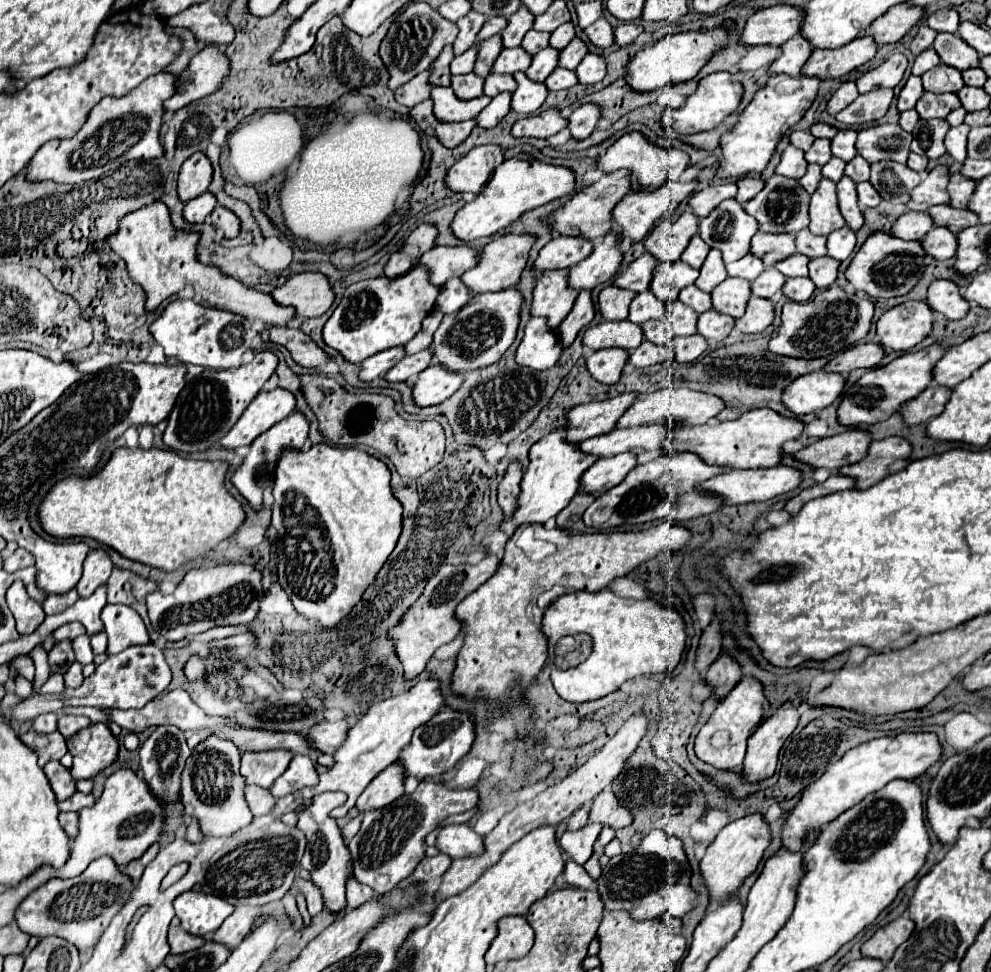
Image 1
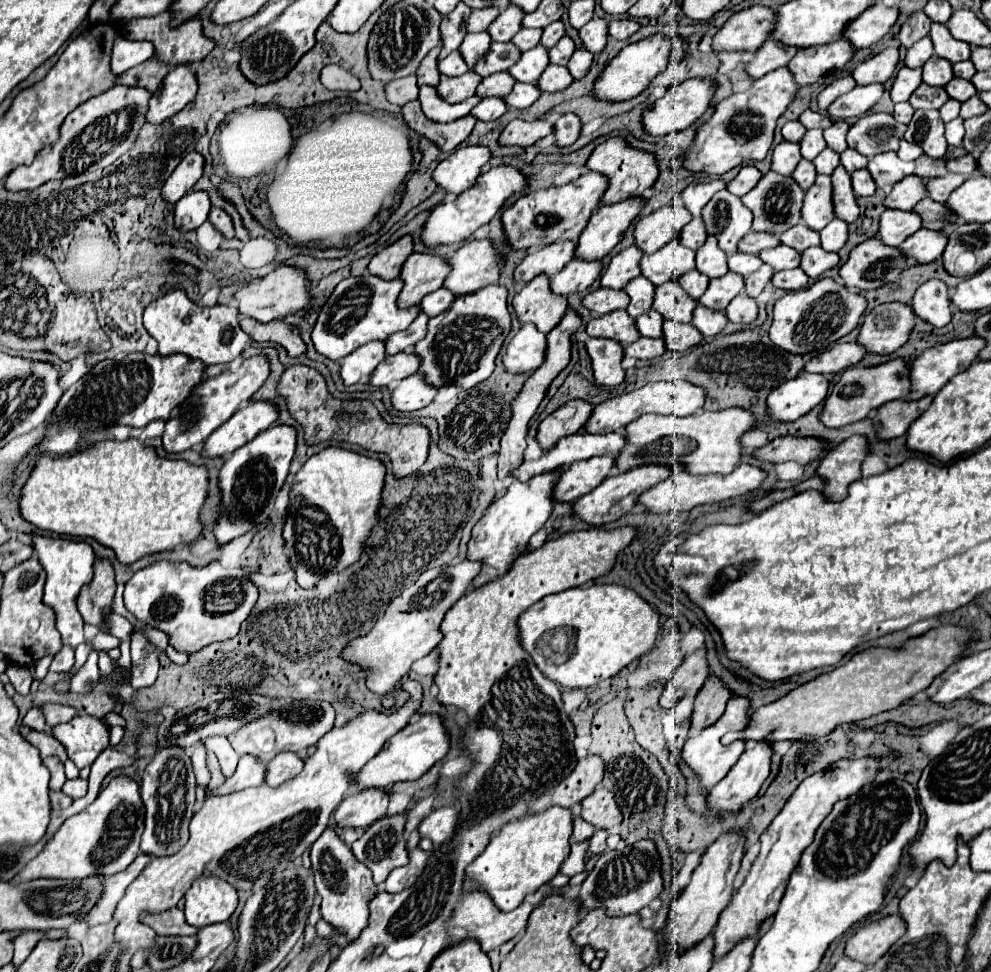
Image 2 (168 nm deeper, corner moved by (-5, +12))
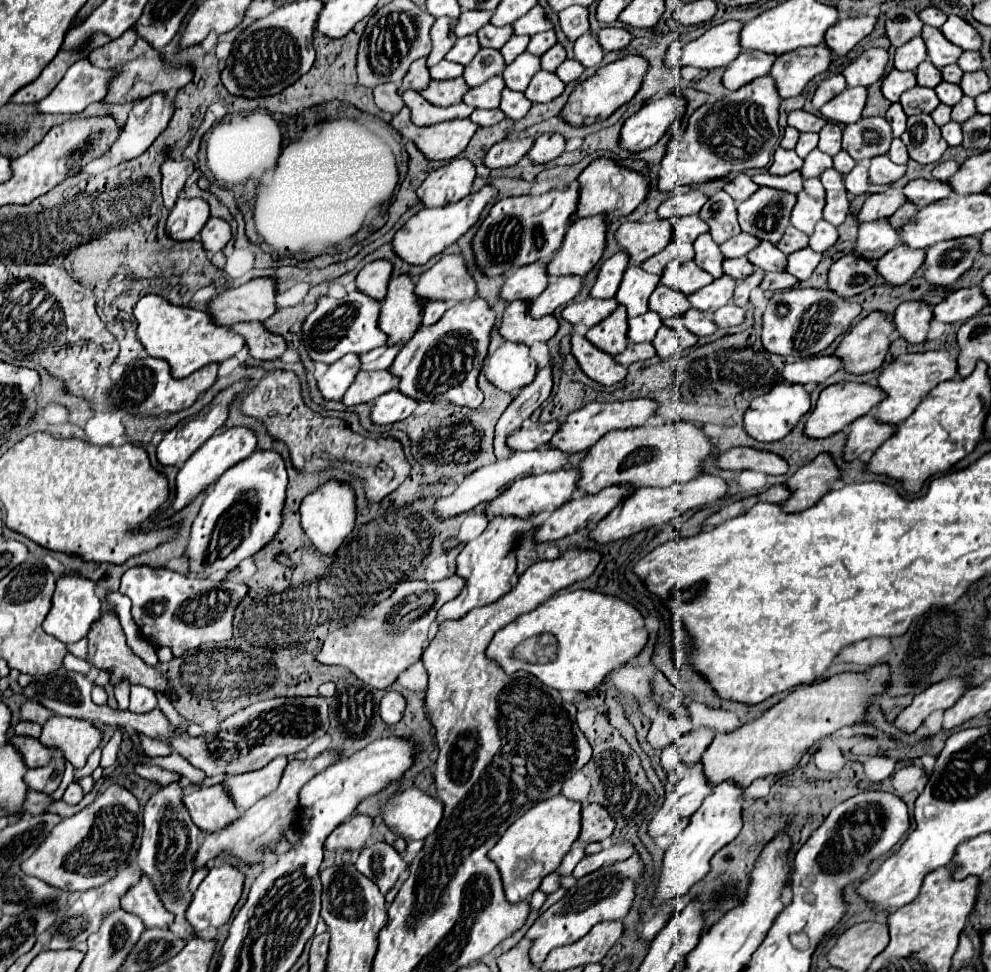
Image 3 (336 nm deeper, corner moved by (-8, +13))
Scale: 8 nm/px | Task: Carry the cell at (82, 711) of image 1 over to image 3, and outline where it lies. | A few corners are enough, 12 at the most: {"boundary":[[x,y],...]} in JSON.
{"boundary":[[139,734],[147,756],[169,756],[171,748]]}

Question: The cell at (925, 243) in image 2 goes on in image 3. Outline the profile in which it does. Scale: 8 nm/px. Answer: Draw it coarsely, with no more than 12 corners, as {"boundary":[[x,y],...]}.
{"boundary":[[895,246],[875,262],[885,284],[901,286],[921,268],[925,250]]}

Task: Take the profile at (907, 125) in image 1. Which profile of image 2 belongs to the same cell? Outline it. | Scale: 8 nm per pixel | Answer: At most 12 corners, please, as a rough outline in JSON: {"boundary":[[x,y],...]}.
{"boundary":[[908,101],[898,103],[894,117],[900,123],[910,123],[914,109]]}

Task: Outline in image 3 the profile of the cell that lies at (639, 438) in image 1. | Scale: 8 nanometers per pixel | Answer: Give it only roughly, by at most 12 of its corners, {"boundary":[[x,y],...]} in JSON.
{"boundary":[[547,446],[477,468],[439,496],[439,520],[491,500],[519,476],[559,470],[579,456]]}

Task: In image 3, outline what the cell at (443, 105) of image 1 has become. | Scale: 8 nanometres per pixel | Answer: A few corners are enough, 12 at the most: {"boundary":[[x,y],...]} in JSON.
{"boundary":[[405,90],[403,102],[415,126],[467,118],[475,108],[453,104],[433,106],[415,90]]}

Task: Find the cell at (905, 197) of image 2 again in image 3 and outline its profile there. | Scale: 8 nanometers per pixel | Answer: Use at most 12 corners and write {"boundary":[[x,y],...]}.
{"boundary":[[899,190],[869,194],[857,224],[887,218],[905,204]]}

